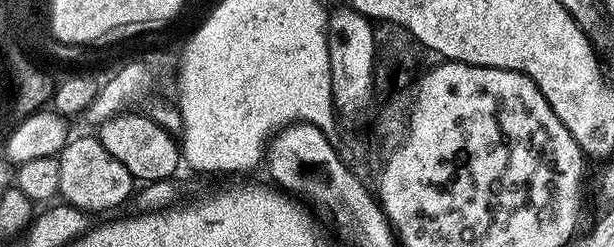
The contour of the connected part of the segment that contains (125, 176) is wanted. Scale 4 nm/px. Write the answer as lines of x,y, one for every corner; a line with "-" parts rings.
97,136
78,137
67,141
57,154
60,163
58,197
85,213
97,215
131,200
136,193
136,180
128,168
111,154

